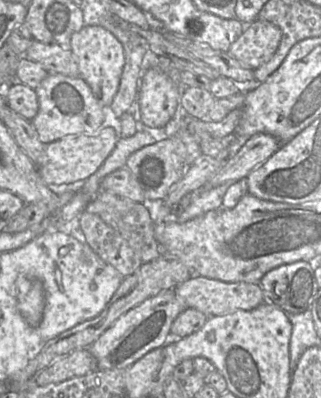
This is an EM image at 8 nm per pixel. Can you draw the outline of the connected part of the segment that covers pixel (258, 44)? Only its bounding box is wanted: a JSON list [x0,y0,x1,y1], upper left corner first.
[227,18,281,69]

